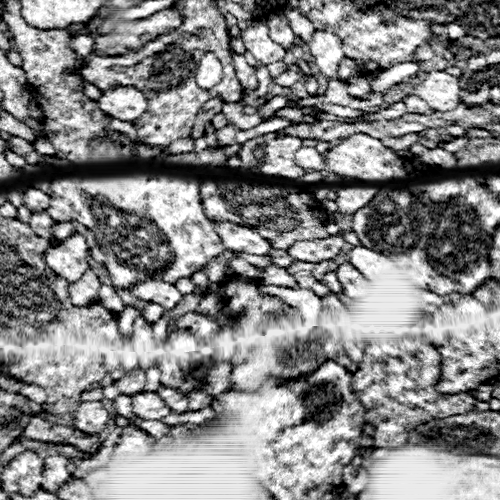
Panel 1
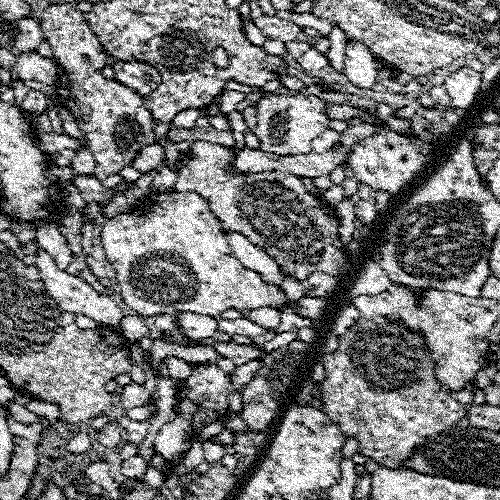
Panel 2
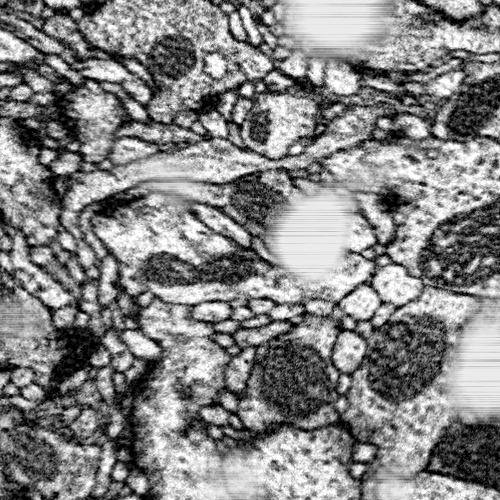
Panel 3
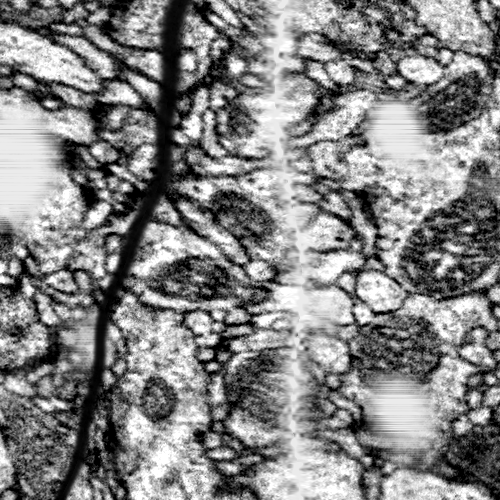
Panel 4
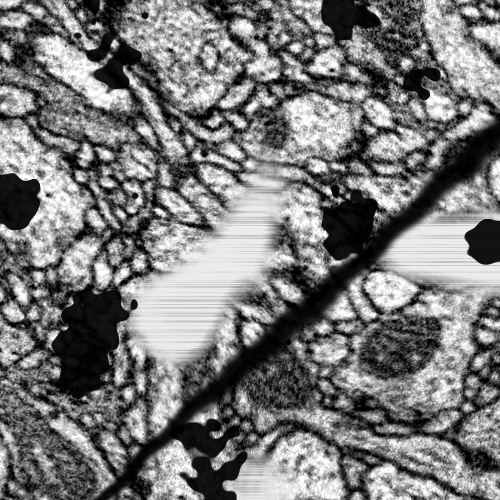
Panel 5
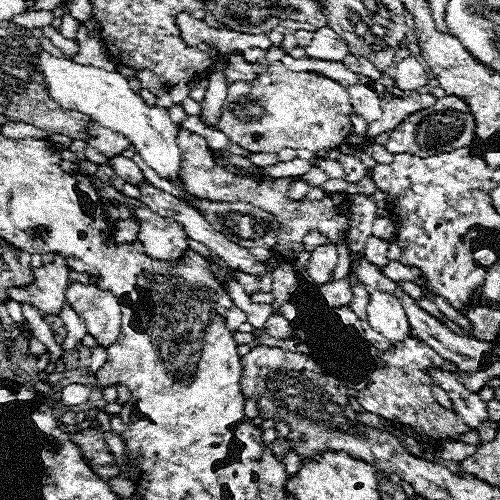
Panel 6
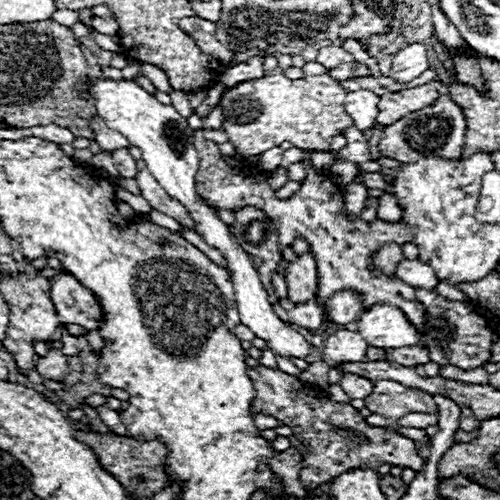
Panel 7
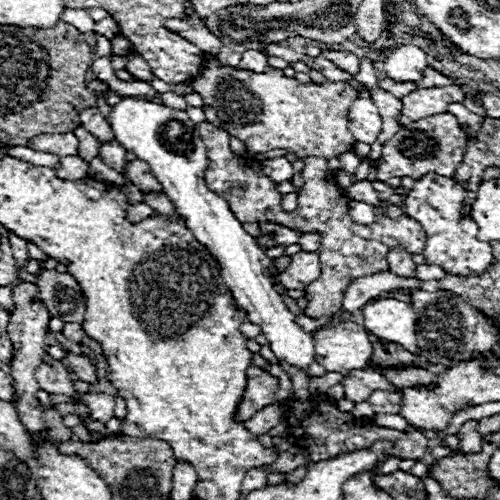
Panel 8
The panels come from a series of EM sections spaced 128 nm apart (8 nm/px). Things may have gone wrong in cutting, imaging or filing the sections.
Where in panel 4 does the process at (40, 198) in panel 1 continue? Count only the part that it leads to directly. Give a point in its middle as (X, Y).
(62, 280)

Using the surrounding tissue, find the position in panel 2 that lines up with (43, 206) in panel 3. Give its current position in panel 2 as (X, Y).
(65, 223)

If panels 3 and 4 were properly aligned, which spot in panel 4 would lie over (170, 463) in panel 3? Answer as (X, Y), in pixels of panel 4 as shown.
(150, 482)

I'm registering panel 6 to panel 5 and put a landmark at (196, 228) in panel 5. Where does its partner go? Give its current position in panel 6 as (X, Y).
(168, 212)

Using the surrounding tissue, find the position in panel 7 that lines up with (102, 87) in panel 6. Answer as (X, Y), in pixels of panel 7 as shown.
(117, 87)

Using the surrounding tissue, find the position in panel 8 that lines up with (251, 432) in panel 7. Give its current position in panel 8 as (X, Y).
(244, 432)

